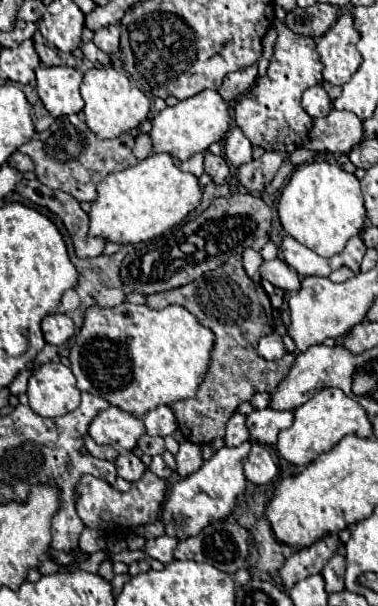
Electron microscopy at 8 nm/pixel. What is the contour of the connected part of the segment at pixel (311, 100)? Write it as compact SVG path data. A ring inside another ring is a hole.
M318 84L318 86L308 88L308 90L302 94L302 108L304 108L312 118L324 118L324 116L332 110L332 104L330 104L330 98L328 98L328 94L324 92L324 88Z

